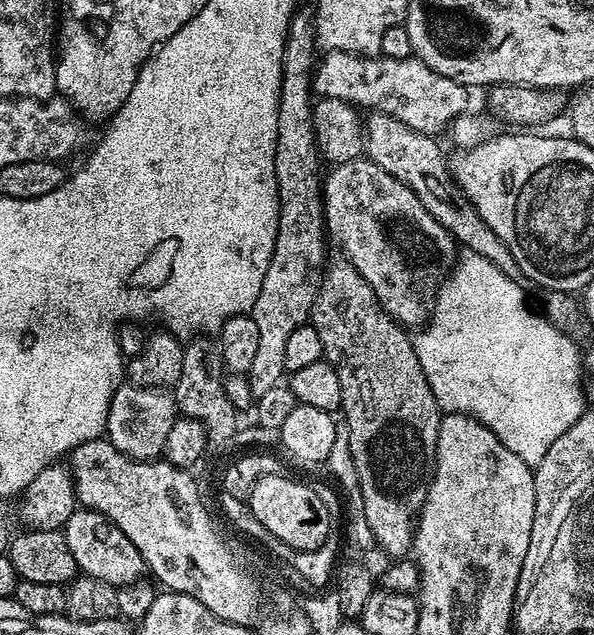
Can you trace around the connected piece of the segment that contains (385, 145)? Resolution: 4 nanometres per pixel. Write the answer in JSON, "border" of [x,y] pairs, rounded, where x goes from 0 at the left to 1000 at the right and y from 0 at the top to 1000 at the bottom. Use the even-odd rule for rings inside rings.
{"border":[[[625,175],[613,189],[613,239],[640,268],[660,274],[680,293],[687,293],[707,312],[707,324],[754,362],[766,380],[785,397],[808,400],[808,406],[822,406],[828,419],[840,422],[859,441],[872,441],[875,430],[869,406],[862,406],[862,394],[842,381],[835,362],[808,343],[801,324],[778,302],[778,294],[764,285],[754,263],[754,246],[744,241],[739,222],[721,211],[707,211],[694,205],[694,198],[680,198],[667,186],[660,186],[645,176]],[[623,183],[623,184],[621,184]]]}

